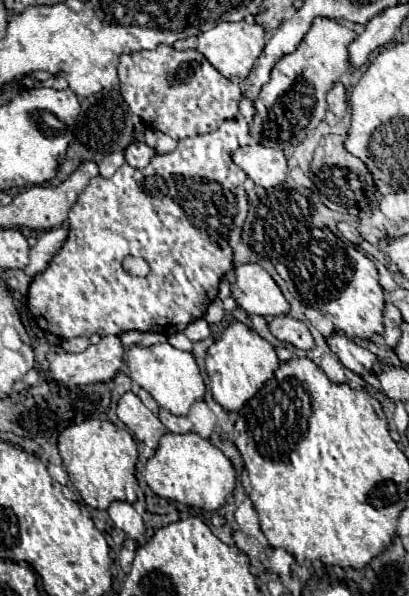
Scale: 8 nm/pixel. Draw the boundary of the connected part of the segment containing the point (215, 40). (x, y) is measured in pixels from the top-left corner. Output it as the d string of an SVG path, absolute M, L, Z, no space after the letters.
M240 21L240 23L220 23L204 33L198 35L198 47L196 51L200 51L210 65L220 71L226 79L230 81L244 81L254 65L254 61L258 59L258 55L264 49L264 29L262 25L254 23L254 21Z

